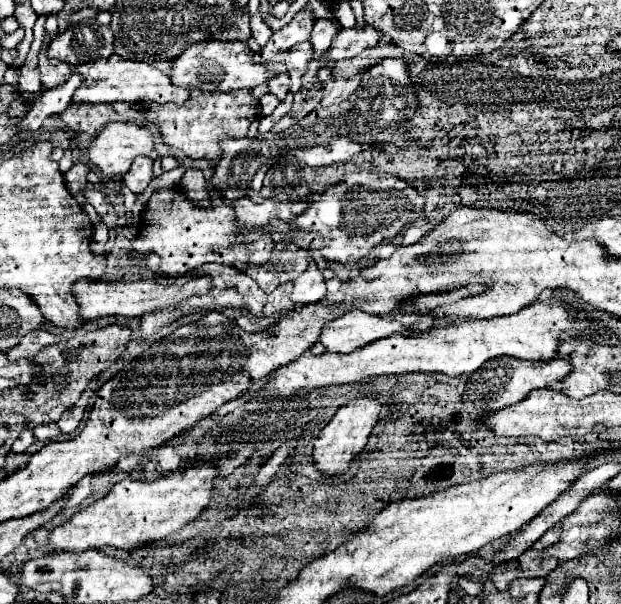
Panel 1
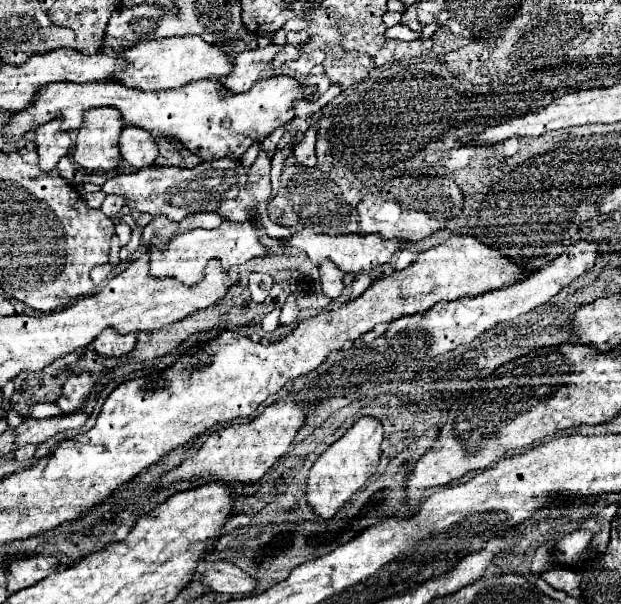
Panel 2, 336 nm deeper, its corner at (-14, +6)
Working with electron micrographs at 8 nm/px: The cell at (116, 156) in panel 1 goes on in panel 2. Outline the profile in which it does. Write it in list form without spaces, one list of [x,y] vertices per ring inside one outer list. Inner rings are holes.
[[[98,107],[90,109],[86,113],[84,125],[80,127],[78,139],[76,139],[76,149],[74,149],[74,161],[88,171],[112,171],[120,165],[120,145],[118,137],[124,129],[124,119],[114,107]]]

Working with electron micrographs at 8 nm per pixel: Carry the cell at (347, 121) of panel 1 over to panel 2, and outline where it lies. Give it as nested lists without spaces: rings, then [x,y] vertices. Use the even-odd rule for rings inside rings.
[[[222,157],[204,161],[192,169],[180,167],[144,167],[138,173],[116,175],[110,177],[102,191],[106,195],[122,195],[132,209],[150,213],[150,215],[166,215],[172,221],[182,221],[190,213],[198,211],[216,211],[220,203],[236,197],[236,185],[242,187],[248,181],[248,169],[240,159]]]

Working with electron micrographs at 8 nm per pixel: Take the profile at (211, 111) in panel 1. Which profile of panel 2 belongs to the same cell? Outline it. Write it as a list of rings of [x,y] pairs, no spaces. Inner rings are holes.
[[[276,75],[260,79],[250,91],[230,93],[218,83],[218,79],[202,79],[188,83],[180,89],[170,91],[140,91],[130,89],[116,79],[100,83],[52,83],[40,91],[34,105],[26,111],[18,111],[16,117],[4,127],[10,141],[22,137],[26,131],[60,117],[64,129],[72,131],[84,123],[84,113],[92,107],[116,107],[128,125],[136,125],[154,135],[172,135],[186,145],[194,155],[208,161],[212,157],[236,157],[240,159],[246,149],[256,141],[264,139],[276,127],[286,125],[292,117],[292,101],[306,99],[314,89],[300,91],[300,83],[294,77]]]

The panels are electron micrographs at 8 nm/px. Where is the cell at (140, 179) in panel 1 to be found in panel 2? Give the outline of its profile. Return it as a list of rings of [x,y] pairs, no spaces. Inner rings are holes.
[[[128,125],[120,135],[120,153],[132,167],[142,169],[154,165],[158,157],[158,145],[150,133],[144,133],[144,129]]]

